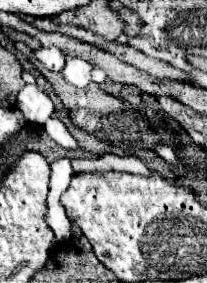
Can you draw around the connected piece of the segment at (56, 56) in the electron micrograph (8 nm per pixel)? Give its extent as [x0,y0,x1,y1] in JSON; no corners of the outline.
[35,47,67,71]

